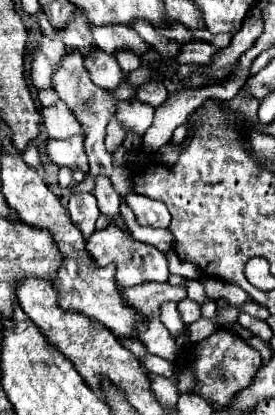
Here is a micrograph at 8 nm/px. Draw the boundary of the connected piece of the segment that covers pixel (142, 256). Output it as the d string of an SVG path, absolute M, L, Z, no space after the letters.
M111 224L103 230L93 232L93 236L87 240L85 248L87 248L89 256L95 260L97 266L107 266L107 264L117 266L115 282L117 282L119 288L137 286L137 284L143 284L143 282L167 282L167 278L169 278L165 254L159 252L155 246L133 240L117 224Z

